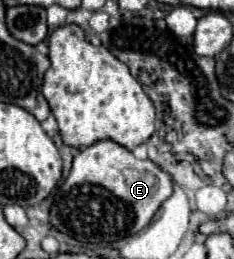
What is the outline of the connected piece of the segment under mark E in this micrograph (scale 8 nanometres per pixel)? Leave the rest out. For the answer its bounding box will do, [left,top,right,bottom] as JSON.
[50,141,174,243]

